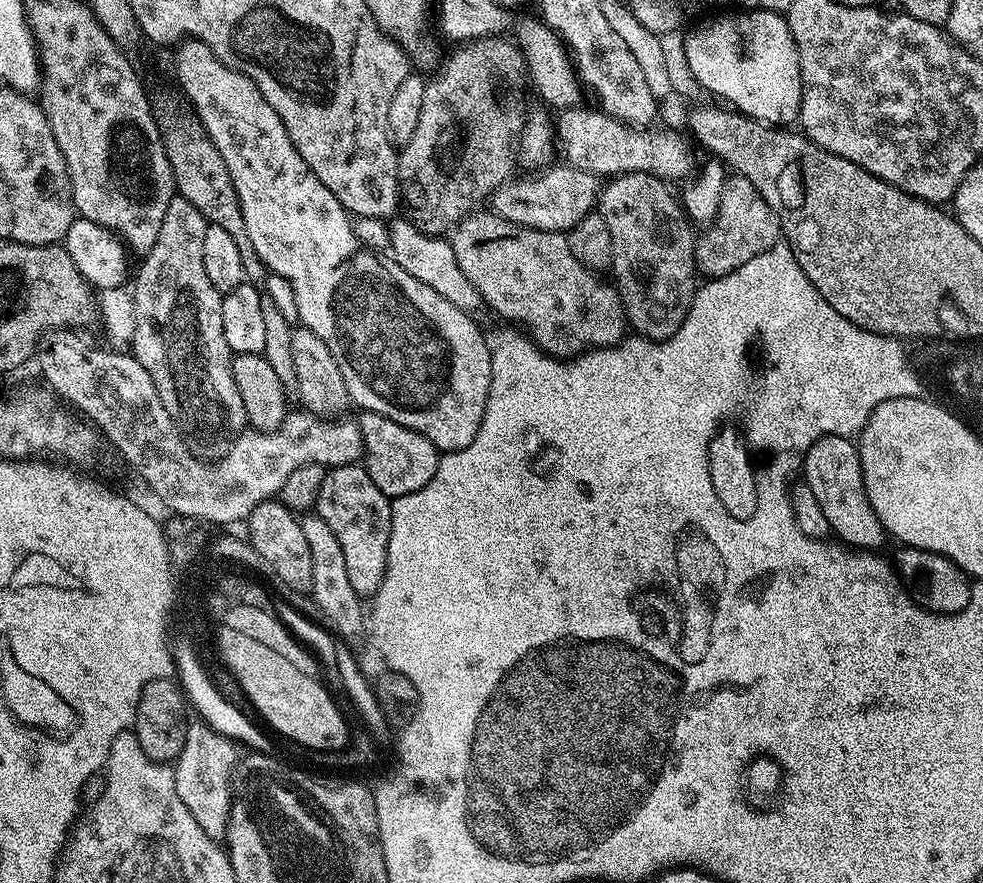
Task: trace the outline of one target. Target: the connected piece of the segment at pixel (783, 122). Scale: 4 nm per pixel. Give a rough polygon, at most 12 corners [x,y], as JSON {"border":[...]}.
{"border":[[778,12],[720,14],[685,39],[695,83],[788,126],[800,67]]}

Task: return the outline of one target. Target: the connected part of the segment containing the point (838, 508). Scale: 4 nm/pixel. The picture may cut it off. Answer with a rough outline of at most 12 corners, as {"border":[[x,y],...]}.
{"border":[[819,436],[803,483],[829,529],[857,550],[886,533],[864,494],[859,447]]}

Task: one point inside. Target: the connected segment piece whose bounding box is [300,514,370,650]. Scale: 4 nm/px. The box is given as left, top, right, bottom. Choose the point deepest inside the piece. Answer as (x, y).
(331, 591)

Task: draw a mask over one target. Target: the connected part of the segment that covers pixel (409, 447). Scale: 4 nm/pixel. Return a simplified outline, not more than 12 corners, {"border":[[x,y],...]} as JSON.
{"border":[[359,413],[362,464],[390,498],[422,490],[441,453],[422,434]]}

